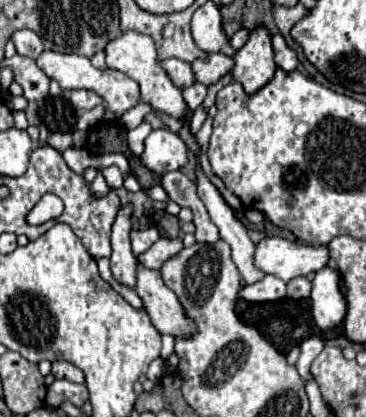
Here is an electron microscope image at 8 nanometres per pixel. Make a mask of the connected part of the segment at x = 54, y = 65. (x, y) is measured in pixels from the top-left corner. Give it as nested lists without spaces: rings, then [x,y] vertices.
[[[43,50],[43,54],[39,54],[39,58],[35,62],[51,80],[57,80],[63,90],[85,88],[85,90],[91,90],[91,92],[99,94],[107,102],[109,110],[113,110],[117,116],[121,116],[123,112],[127,112],[129,108],[133,108],[139,102],[139,84],[137,82],[133,82],[123,72],[117,72],[117,70],[111,70],[111,68],[107,68],[107,70],[95,68],[87,56],[59,54],[59,52]]]

